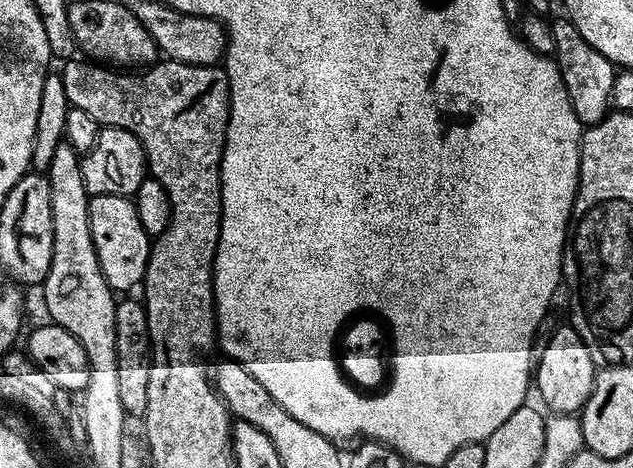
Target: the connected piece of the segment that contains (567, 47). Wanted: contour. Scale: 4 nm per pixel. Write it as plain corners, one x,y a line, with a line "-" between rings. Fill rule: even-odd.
566,16
554,18
551,21
551,30
555,44
553,60
559,64
558,80
565,83
569,103
577,115
579,124
584,127
596,125
612,108
611,92
617,72
616,66
607,57
603,57
601,51
593,47
593,43
586,40
585,35
581,35
581,31
577,31
575,24

